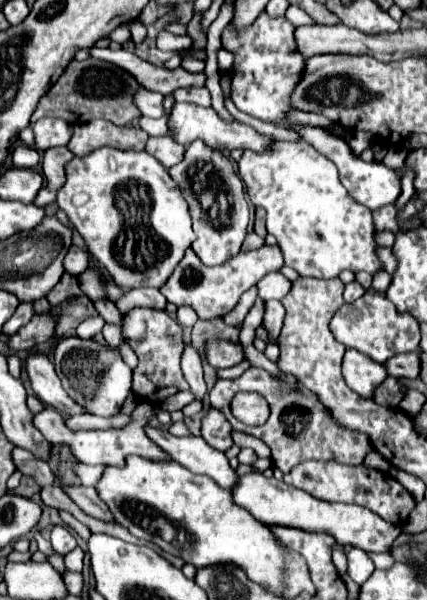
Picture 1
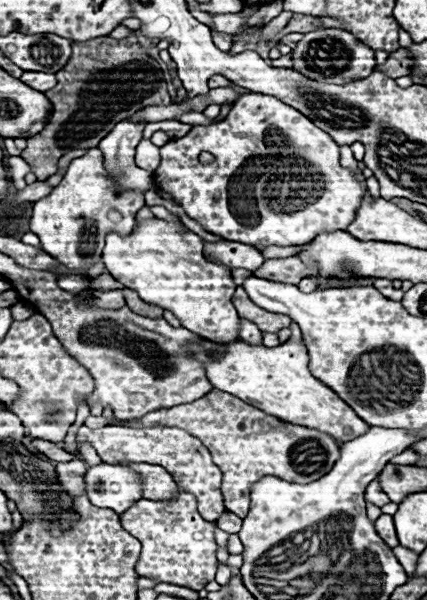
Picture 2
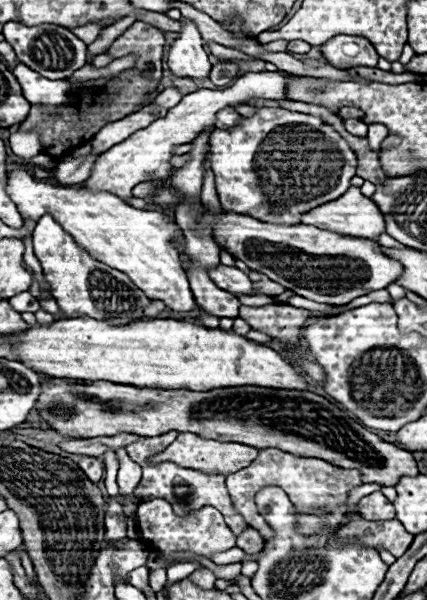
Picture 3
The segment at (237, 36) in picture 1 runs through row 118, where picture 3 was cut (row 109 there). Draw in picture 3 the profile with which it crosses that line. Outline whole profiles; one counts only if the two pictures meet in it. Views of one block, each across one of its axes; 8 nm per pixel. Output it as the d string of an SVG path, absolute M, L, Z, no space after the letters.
M258 108L242 126L210 134L212 170L224 210L250 214L262 222L290 224L290 214L300 216L310 206L338 198L356 176L358 158L348 142L318 116L284 108Z

